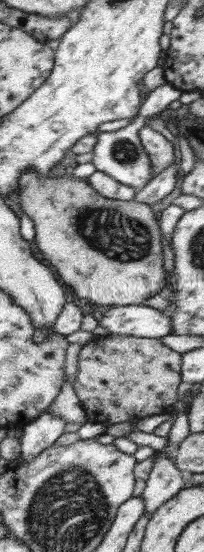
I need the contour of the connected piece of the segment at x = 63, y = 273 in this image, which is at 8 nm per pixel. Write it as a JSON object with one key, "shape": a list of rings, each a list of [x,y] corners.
{"shape":[[[27,170],[25,174],[21,175],[21,190],[16,194],[21,201],[22,211],[35,225],[35,241],[37,248],[44,255],[45,259],[51,262],[53,267],[59,271],[60,277],[64,279],[67,286],[71,287],[79,299],[85,299],[93,304],[109,305],[109,306],[123,306],[123,305],[143,305],[147,304],[146,299],[155,297],[166,284],[165,261],[163,261],[163,243],[161,243],[161,227],[159,227],[159,219],[155,215],[155,211],[151,209],[151,205],[137,202],[136,200],[123,202],[117,199],[108,199],[106,196],[99,194],[89,181],[81,180],[79,177],[46,177],[35,170]]]}

